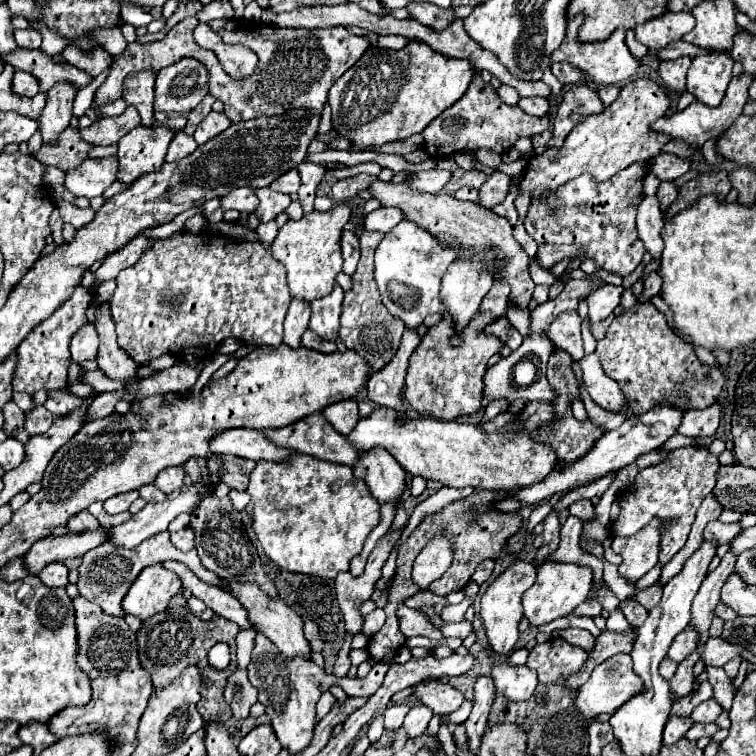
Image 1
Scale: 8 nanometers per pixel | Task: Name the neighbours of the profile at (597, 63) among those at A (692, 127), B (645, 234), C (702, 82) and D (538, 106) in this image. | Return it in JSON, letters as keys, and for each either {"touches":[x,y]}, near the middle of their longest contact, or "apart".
{"A":"apart","B":"apart","C":"apart","D":"apart"}

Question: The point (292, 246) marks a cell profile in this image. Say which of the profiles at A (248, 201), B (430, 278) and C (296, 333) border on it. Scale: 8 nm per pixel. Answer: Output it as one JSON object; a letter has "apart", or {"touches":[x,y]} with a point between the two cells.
{"A":"apart","B":"apart","C":{"touches":[301,299]}}

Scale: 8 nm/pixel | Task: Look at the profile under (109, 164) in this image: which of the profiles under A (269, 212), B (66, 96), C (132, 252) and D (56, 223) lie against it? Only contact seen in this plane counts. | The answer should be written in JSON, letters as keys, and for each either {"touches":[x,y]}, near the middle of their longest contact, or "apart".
{"A":"apart","B":"apart","C":"apart","D":"apart"}

